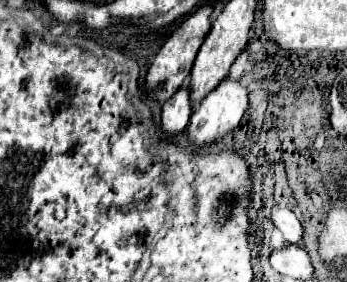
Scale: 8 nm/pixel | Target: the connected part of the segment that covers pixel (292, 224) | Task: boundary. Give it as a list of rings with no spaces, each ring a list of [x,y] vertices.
[[[273,207],[271,213],[269,213],[273,225],[283,233],[283,237],[289,241],[289,243],[299,243],[301,239],[301,223],[297,219],[297,215],[291,211],[291,209],[281,209],[281,207]]]

